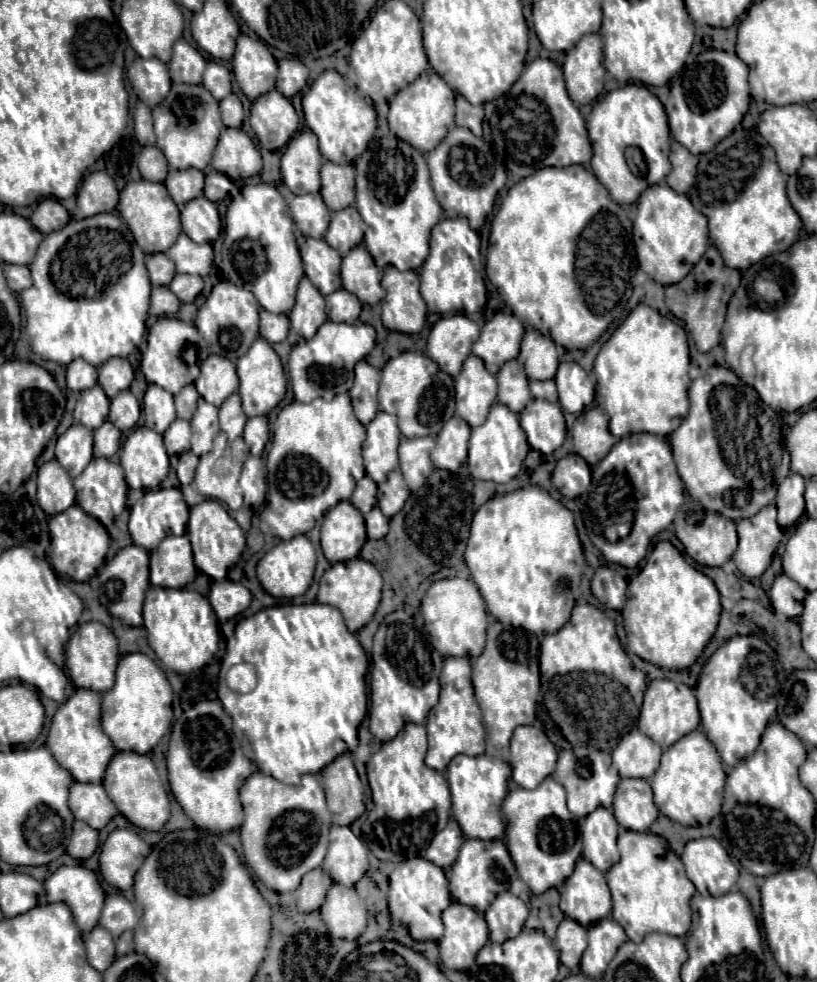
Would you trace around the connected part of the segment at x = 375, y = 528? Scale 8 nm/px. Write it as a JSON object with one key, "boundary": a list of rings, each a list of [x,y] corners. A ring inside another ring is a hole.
{"boundary":[[[374,506],[366,516],[366,530],[368,530],[368,538],[384,538],[388,532],[388,518],[380,512],[378,506]]]}

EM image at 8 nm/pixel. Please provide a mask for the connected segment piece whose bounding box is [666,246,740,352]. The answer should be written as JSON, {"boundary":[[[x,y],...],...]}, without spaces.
{"boundary":[[[714,246],[706,250],[702,260],[694,266],[694,270],[678,284],[666,286],[666,308],[686,324],[686,330],[692,334],[692,340],[700,352],[708,352],[710,348],[720,344],[720,330],[726,314],[726,304],[734,290],[740,284],[740,272],[728,268],[722,262],[722,256]]]}

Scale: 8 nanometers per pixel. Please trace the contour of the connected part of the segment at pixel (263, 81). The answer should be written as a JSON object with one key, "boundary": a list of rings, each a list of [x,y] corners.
{"boundary":[[[242,34],[232,58],[232,70],[240,90],[248,100],[256,100],[274,88],[278,64],[262,40]]]}

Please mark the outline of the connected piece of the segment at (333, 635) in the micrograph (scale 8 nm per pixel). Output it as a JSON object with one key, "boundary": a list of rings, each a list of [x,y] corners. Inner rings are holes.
{"boundary":[[[318,602],[302,606],[270,606],[240,620],[236,632],[227,639],[218,678],[218,698],[232,716],[232,734],[240,734],[243,738],[244,755],[258,766],[260,772],[274,776],[284,784],[298,784],[302,774],[320,772],[330,760],[358,746],[358,726],[366,716],[368,706],[366,670],[366,652],[356,636],[348,632],[338,608]]]}

